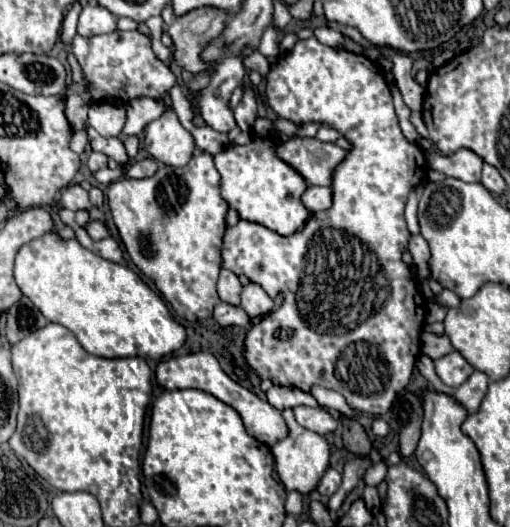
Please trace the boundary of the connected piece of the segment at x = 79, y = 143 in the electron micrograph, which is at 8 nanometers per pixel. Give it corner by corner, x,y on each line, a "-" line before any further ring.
85,130
73,132
73,138
71,138
71,150
73,152
83,152
87,144
89,144
89,136
87,136

